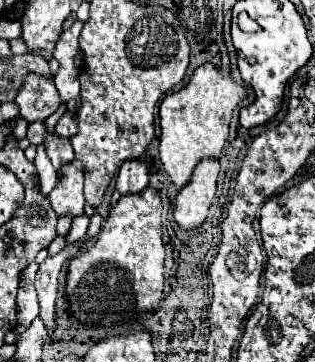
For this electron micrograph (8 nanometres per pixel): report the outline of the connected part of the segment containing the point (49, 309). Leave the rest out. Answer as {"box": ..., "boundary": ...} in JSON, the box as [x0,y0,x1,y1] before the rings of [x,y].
{"box":[36,242,80,326],"boundary":[[[78,242],[68,244],[62,252],[48,256],[38,272],[36,272],[36,292],[40,298],[40,316],[44,318],[46,326],[54,324],[54,310],[56,310],[56,294],[58,294],[58,274],[62,266],[80,252]]]}

